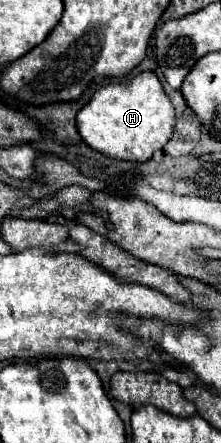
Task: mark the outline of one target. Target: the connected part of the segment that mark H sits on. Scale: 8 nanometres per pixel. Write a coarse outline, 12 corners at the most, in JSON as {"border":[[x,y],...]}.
{"border":[[152,71],[100,87],[76,117],[92,149],[148,161],[176,111]]}

